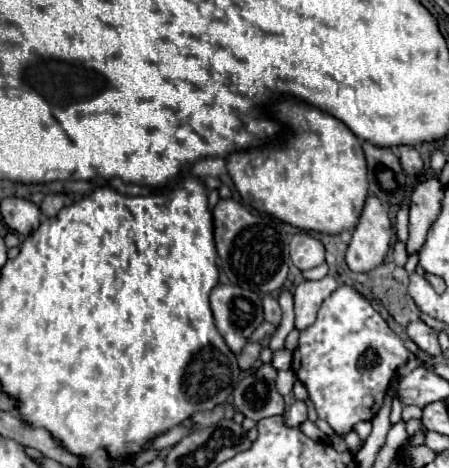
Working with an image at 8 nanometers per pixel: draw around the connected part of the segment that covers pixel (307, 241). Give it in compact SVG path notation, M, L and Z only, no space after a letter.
M296 233L290 243L290 259L300 269L312 269L324 263L324 245L308 233Z

